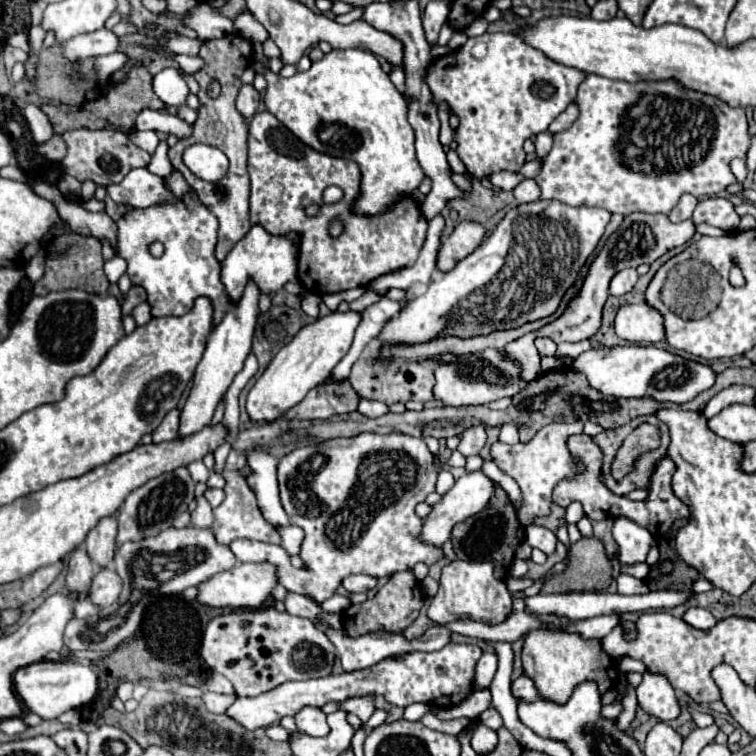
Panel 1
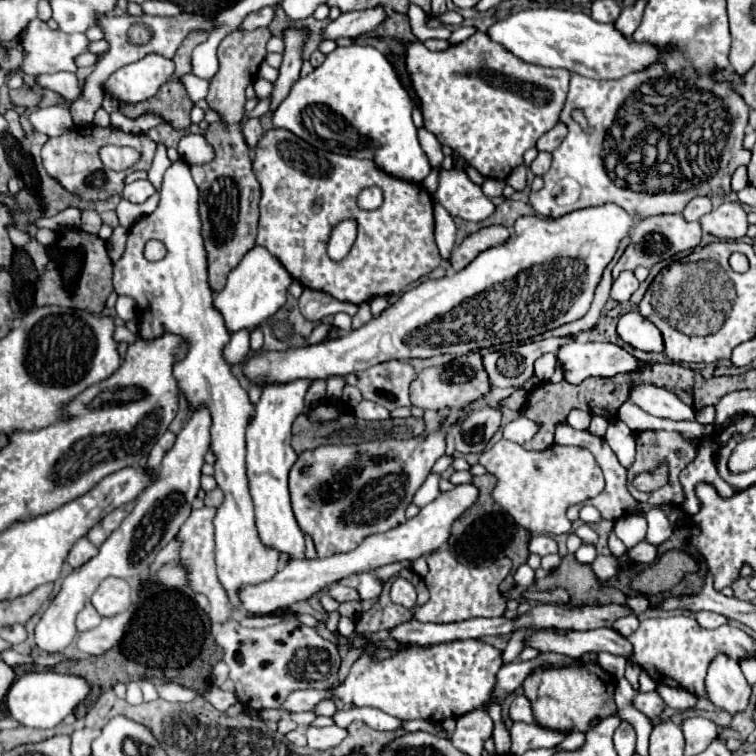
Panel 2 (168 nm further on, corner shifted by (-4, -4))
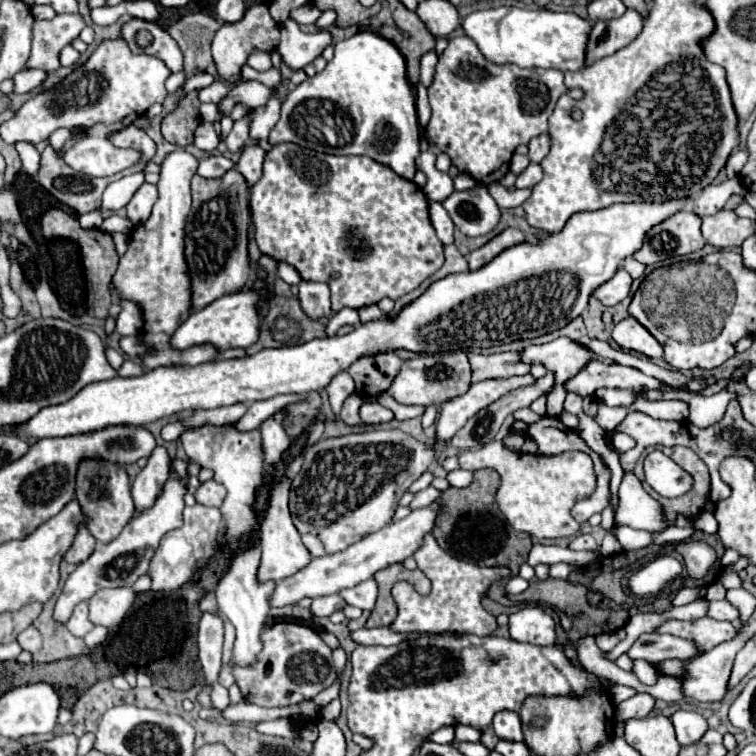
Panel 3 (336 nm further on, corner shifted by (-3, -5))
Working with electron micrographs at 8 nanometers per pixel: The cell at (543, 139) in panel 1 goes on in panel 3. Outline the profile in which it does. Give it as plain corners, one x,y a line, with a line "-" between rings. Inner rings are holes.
530,163
530,165
526,167
526,171
522,171
522,173
518,175
516,187
518,187
518,189
522,189
522,187
534,187
534,185
542,179
542,175
544,175
544,171
542,171
540,163

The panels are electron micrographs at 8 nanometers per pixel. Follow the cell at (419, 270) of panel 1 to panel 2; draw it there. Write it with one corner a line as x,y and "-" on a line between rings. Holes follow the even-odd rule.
435,206
435,240
443,260
449,260
449,252
455,244
455,222
443,206

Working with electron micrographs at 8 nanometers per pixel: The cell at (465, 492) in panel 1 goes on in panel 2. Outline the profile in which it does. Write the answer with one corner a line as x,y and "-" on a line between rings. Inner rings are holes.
461,484
455,486
449,492
443,492
439,498
435,498
431,504
423,506
421,512
383,532
383,534
371,534
367,536
355,550
351,552
343,552
343,554
333,554
329,558
315,558
315,560
297,560
297,562
289,562
285,564
273,580
263,582
261,586
247,586
245,590
241,590
241,604
249,614
255,616
265,616
265,614
273,614
277,610
285,610
295,602
307,600
313,594
319,594
321,590
325,590
327,586
331,586
333,582
339,582
343,578
349,578
353,574
361,574
361,572
371,572
377,570
381,566
393,564
393,562
401,562
401,560
415,560
419,556
427,556
429,552
437,550
441,544
445,544
449,540
449,526
469,508
473,506
473,502
477,500
477,488
473,484

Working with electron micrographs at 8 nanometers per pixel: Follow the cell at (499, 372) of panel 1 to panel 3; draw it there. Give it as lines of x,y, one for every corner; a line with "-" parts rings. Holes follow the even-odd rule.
464,351
418,355
416,359
402,363
402,369
390,387
390,395
402,405
442,405
468,391
470,375
472,369
468,363
468,355

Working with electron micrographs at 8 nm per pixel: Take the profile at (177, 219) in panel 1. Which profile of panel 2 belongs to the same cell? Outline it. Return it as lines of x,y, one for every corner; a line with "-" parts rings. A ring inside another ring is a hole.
183,160
173,162
163,180
161,188
161,200
153,214
143,216
129,228
129,240
125,254
115,262
115,274
113,274
113,290
117,294
131,296
137,302
137,314
139,314
139,338
143,340
155,340
163,334
175,334
181,336
187,344
187,352
181,360
173,364
173,376
177,380
177,386
181,394
185,396
189,404
189,412
199,410
205,406
211,414
211,452
215,454
215,480
217,486
225,492
225,502
217,508
215,516
215,552
217,552
217,576
223,584
231,604
235,610
241,610
239,590
245,586
261,584
271,580
279,572
279,554
273,554
273,550
265,550
263,542
257,538
255,528
255,512
253,512
253,500
249,494
249,482
245,472
245,430
253,418
253,404
247,398
247,390
241,388
239,380
233,376
231,366
227,364
223,356
223,348
229,342
229,332
225,330
225,324
221,322
221,314
213,310
213,290
209,290
207,282
207,262
205,262
205,248
201,242
201,220
199,220
199,192
197,184
191,178
189,164
-
149,240
159,240
165,244
167,254
159,262
149,262
143,256
143,248

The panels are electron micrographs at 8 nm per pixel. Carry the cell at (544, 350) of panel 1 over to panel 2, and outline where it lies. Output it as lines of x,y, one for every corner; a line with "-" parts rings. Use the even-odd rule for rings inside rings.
545,354
535,362
535,374
541,378
541,382
547,382
551,374
555,372
555,358
553,354

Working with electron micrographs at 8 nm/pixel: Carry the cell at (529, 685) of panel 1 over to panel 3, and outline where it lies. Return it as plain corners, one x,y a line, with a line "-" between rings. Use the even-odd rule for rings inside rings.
498,711
494,715
492,725
500,739
506,739
506,741
522,741
524,739
522,719
516,711

